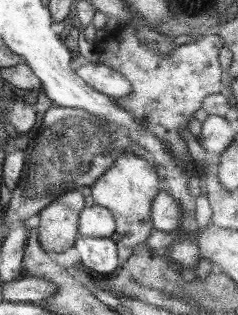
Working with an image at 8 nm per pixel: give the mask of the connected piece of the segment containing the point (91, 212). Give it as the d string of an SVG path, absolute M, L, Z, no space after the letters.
M91 203L80 215L79 234L84 237L110 238L115 231L115 219L107 208Z

